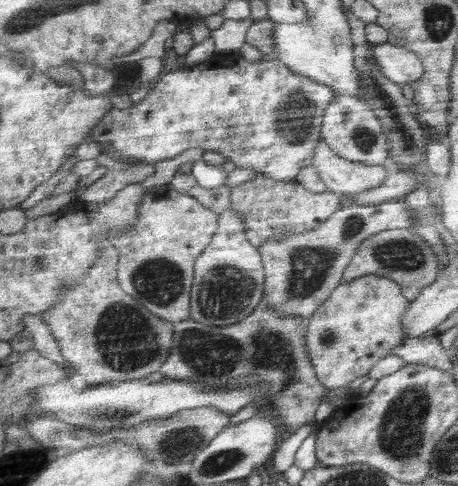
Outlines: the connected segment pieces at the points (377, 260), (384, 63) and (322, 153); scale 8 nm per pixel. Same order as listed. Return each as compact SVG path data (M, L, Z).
M412 228L388 229L374 233L360 242L360 246L349 262L349 267L345 270L344 280L341 283L366 275L380 275L402 286L402 294L411 301L418 297L426 286L432 285L437 280L441 269L441 260L437 258L437 254L418 233L414 233Z
M388 42L382 44L370 44L372 60L376 61L382 69L382 75L388 77L394 84L401 87L418 81L424 66L420 59L411 51Z
M324 137L320 139L312 164L327 191L336 194L356 194L375 188L388 178L389 167L366 166L362 162L344 160L326 145Z

